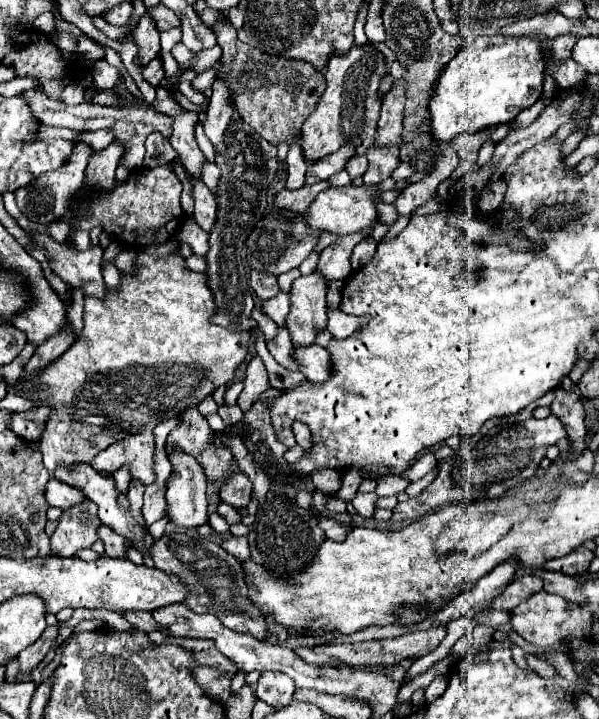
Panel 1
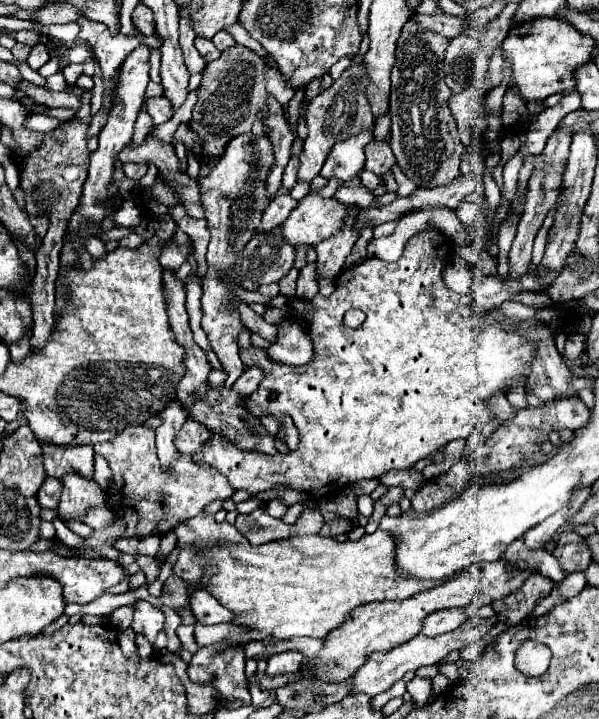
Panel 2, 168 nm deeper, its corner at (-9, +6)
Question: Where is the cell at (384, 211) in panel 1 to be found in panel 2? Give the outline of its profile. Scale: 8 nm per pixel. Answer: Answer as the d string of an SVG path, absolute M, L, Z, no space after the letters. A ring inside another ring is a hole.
M373 140L371 144L367 144L365 154L367 154L365 170L373 172L377 176L383 176L395 164L395 156L391 152L389 142L377 142L377 140Z

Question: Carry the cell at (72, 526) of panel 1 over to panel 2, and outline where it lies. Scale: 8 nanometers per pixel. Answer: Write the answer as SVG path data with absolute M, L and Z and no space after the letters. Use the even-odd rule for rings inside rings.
M67 474L59 478L63 484L63 492L59 498L59 518L83 518L85 510L91 506L111 508L107 504L107 492L99 488L95 480L87 480L79 474Z

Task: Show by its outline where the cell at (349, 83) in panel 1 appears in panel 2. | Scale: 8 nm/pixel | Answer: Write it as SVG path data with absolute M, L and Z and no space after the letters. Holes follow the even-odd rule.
M355 62L353 66L349 66L341 78L337 78L333 82L331 88L327 88L323 94L319 94L315 100L311 100L309 110L307 110L307 128L309 128L309 136L305 140L303 152L299 156L299 170L297 170L297 182L311 182L327 154L331 152L331 148L337 142L343 142L351 136L357 136L363 128L371 128L373 126L373 116L371 116L371 106L365 98L365 88L367 88L369 80L365 76L365 68L363 62Z

